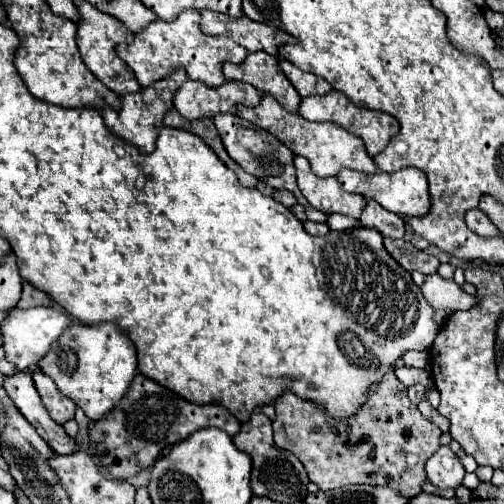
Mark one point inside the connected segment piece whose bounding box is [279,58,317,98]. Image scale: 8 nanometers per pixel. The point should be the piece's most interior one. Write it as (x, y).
(304, 82)

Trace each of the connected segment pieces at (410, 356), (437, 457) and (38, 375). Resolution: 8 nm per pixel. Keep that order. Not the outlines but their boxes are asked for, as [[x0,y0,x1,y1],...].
[[403,352,431,368],[425,446,465,488],[33,372,75,424]]

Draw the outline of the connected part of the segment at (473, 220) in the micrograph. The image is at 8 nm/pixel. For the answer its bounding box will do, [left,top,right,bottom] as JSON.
[465,210,499,238]

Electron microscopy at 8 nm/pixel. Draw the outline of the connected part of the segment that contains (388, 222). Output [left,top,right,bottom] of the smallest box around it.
[359,200,405,238]

